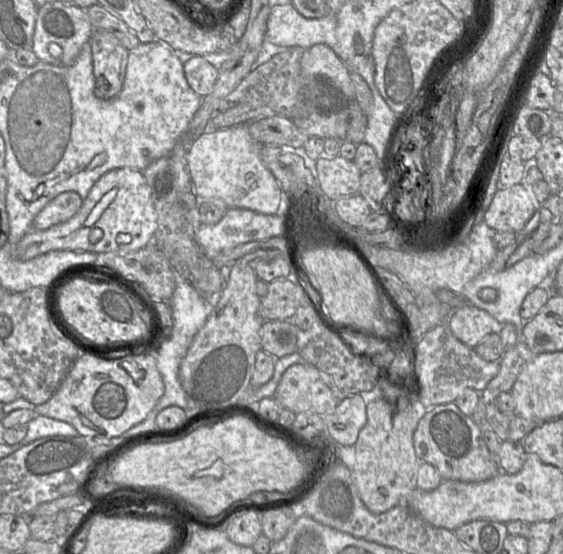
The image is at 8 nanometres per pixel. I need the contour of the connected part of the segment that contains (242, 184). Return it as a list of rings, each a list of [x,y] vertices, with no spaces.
[[[248,124],[208,130],[196,139],[187,154],[187,170],[201,199],[217,198],[229,208],[246,208],[258,213],[277,213],[283,190],[261,159],[262,144],[249,132]]]

